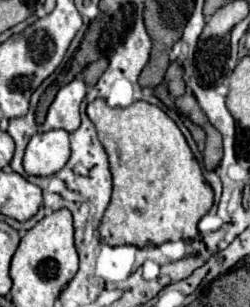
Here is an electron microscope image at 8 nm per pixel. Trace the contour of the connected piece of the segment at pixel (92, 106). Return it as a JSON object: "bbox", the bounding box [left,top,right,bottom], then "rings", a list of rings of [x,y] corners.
{"bbox":[86,98,214,246],"rings":[[[96,98],[86,108],[96,126],[98,138],[108,152],[114,178],[112,200],[100,224],[100,242],[108,246],[148,246],[170,240],[192,240],[198,236],[198,222],[214,202],[214,192],[204,180],[184,134],[176,122],[158,106],[134,102],[126,108],[112,108]]]}

